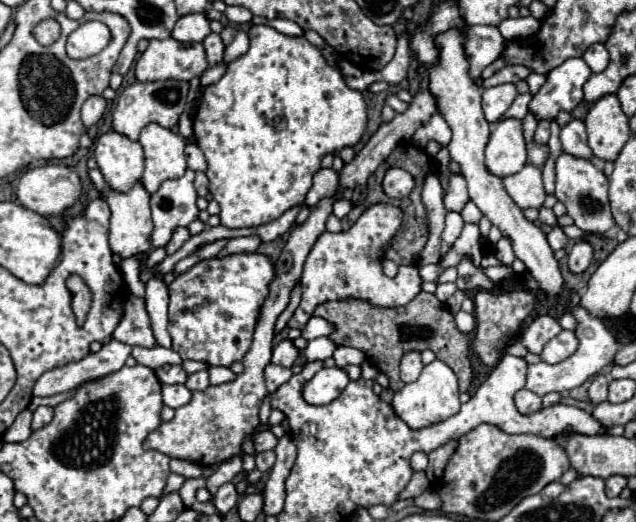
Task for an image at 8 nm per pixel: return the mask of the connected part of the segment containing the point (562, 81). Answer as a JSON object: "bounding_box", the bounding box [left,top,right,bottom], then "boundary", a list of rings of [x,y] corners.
{"bounding_box":[528,58,592,120],"boundary":[[[568,58],[548,72],[544,86],[532,96],[528,112],[536,120],[554,120],[560,110],[572,112],[584,98],[582,86],[592,70],[582,58]]]}

